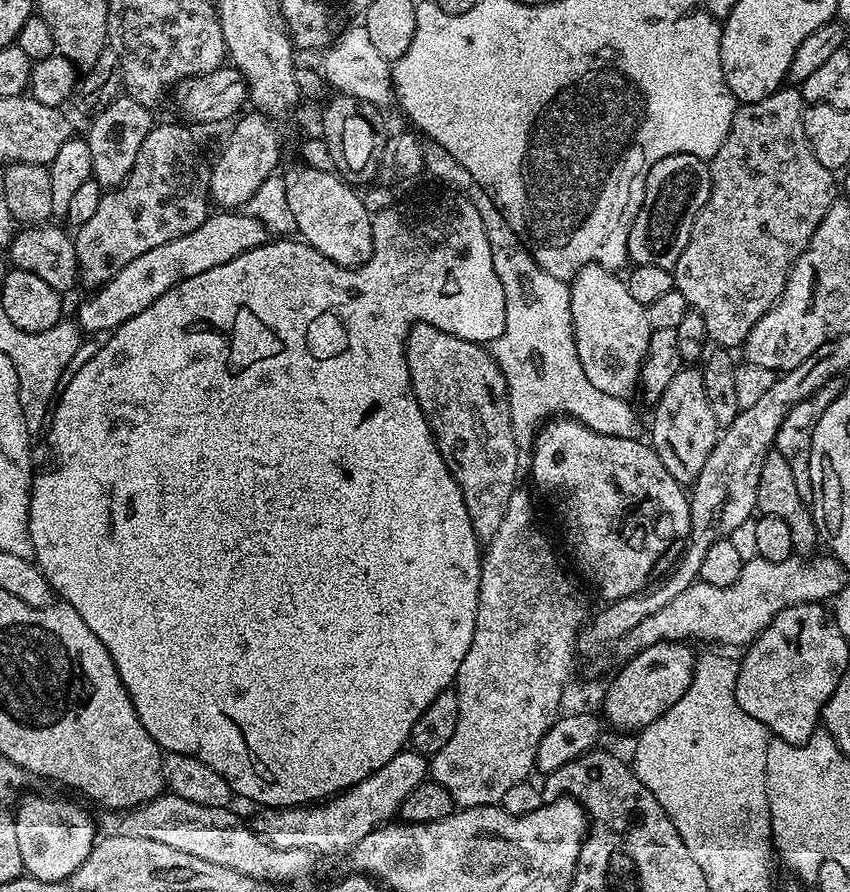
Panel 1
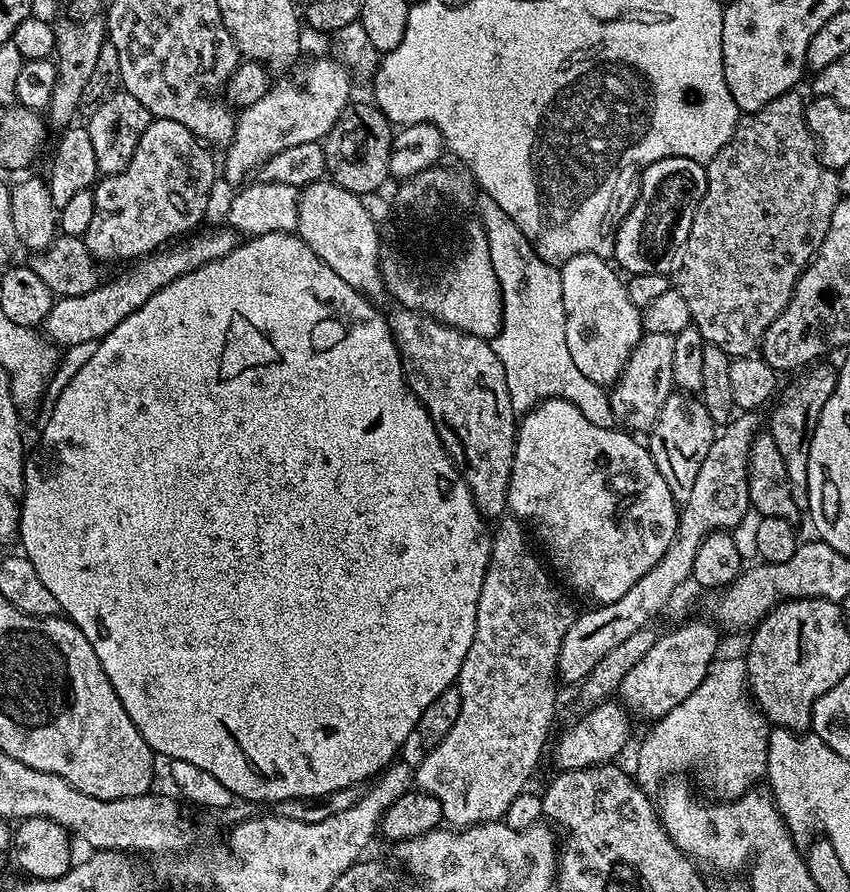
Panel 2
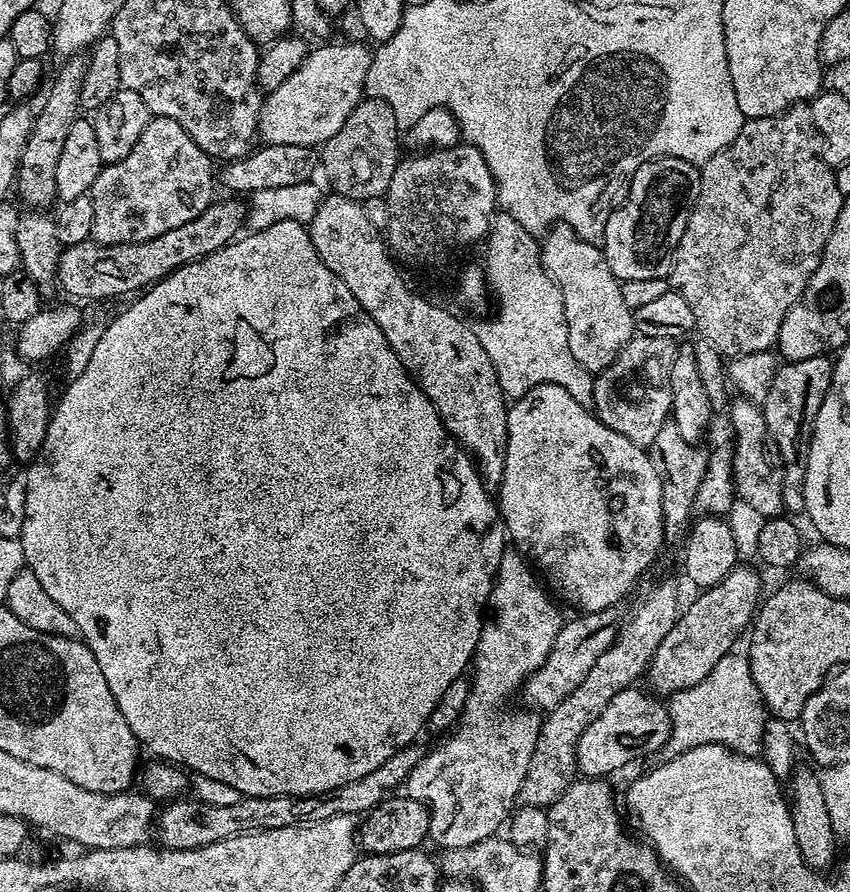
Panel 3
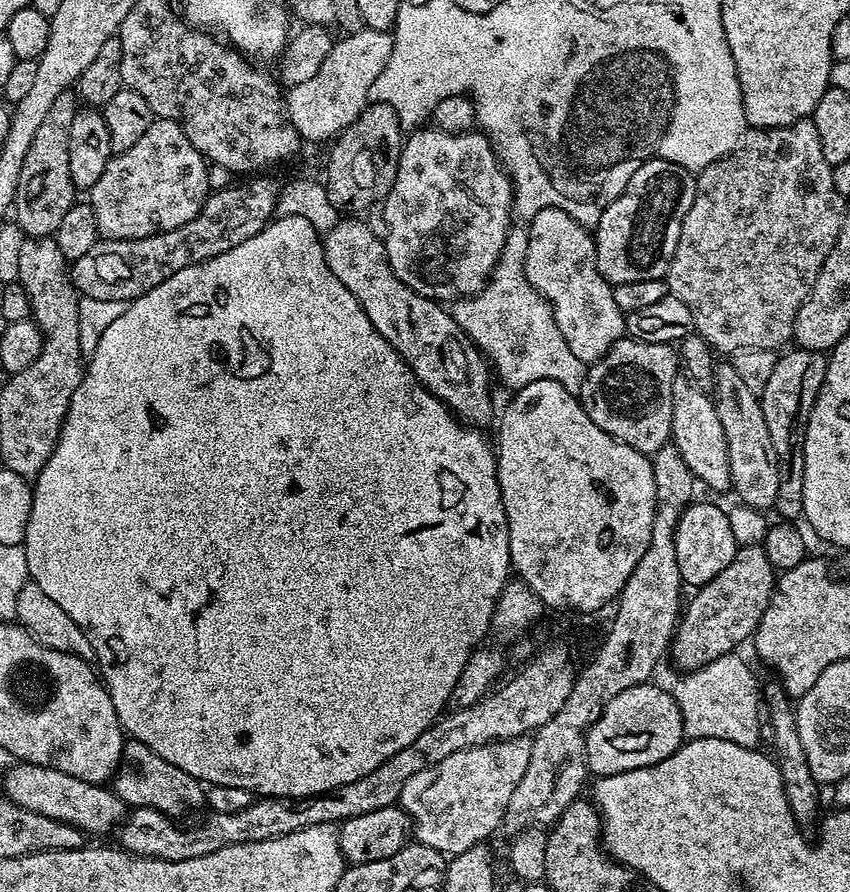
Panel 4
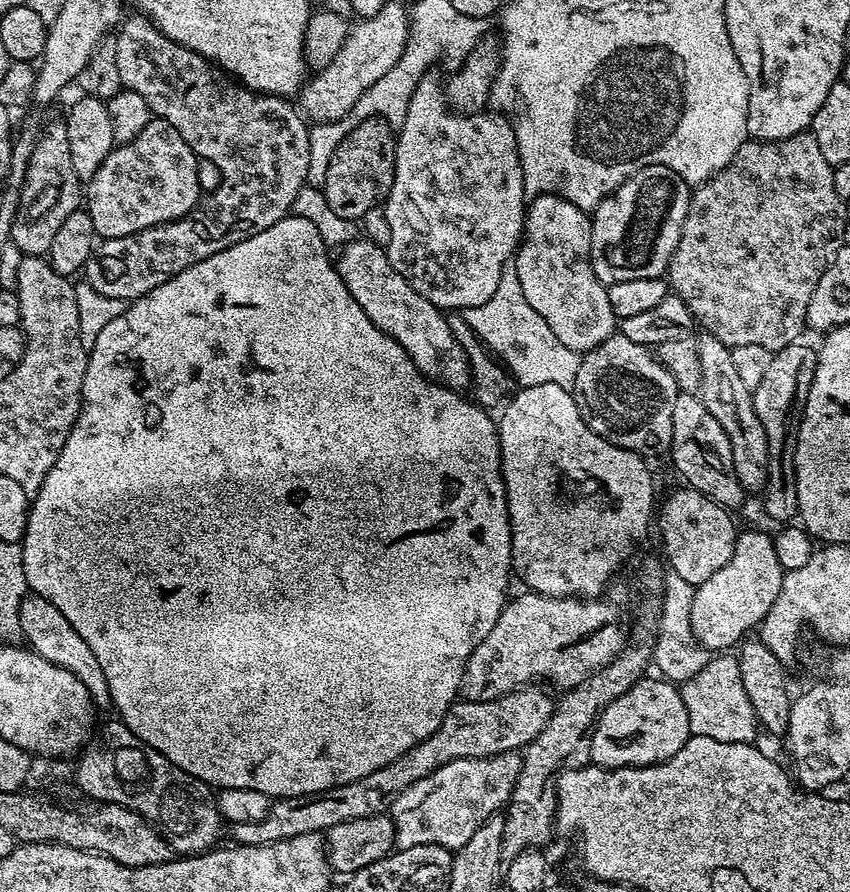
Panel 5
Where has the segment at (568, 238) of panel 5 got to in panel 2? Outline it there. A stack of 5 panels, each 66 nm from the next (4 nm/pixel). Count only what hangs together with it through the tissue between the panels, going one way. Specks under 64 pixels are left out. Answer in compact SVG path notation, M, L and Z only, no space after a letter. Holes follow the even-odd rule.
M578 254L560 268L562 302L566 310L566 346L570 349L570 358L574 358L574 366L578 366L590 382L601 386L616 383L642 335L641 309L630 302L627 283L608 263L603 256Z

